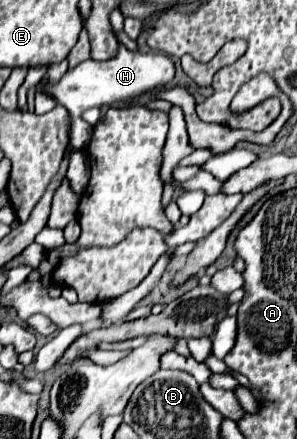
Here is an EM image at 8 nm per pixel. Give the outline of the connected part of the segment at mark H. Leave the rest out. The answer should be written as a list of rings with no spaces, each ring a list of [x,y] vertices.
[[[118,44],[118,52],[114,58],[98,62],[88,58],[86,62],[78,64],[76,68],[68,70],[64,78],[54,84],[46,82],[46,90],[70,112],[70,144],[75,150],[82,150],[89,144],[92,136],[92,126],[83,120],[82,115],[88,108],[102,108],[116,102],[126,102],[140,98],[144,94],[150,94],[158,86],[164,86],[174,80],[176,68],[170,56],[166,54],[142,54],[142,52],[130,52],[124,44]]]

